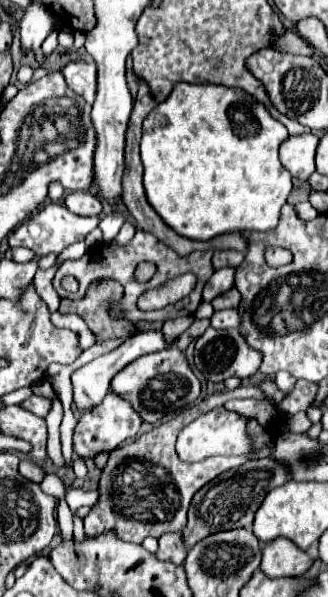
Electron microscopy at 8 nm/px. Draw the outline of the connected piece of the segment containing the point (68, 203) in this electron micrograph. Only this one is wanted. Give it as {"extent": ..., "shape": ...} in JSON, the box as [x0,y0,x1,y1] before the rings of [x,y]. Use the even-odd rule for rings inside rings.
{"extent":[65,192,103,216],"shape":[[[71,192],[65,196],[65,208],[69,208],[79,216],[99,216],[103,204],[91,192]]]}

